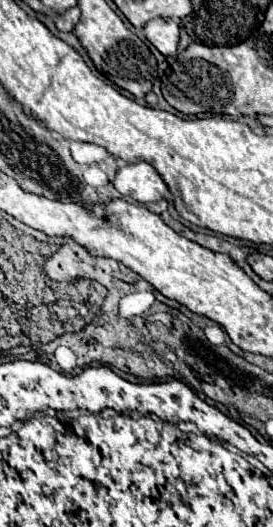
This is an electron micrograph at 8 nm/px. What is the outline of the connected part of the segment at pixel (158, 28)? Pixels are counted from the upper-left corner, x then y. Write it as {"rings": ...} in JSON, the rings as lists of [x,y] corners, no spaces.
{"rings":[[[153,18],[145,24],[145,38],[163,54],[163,56],[177,56],[179,44],[179,24],[171,18]]]}

